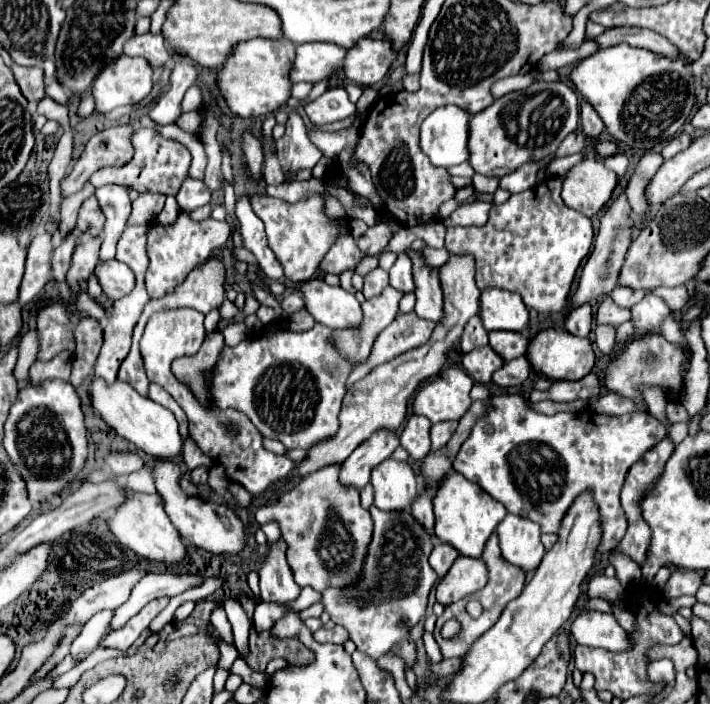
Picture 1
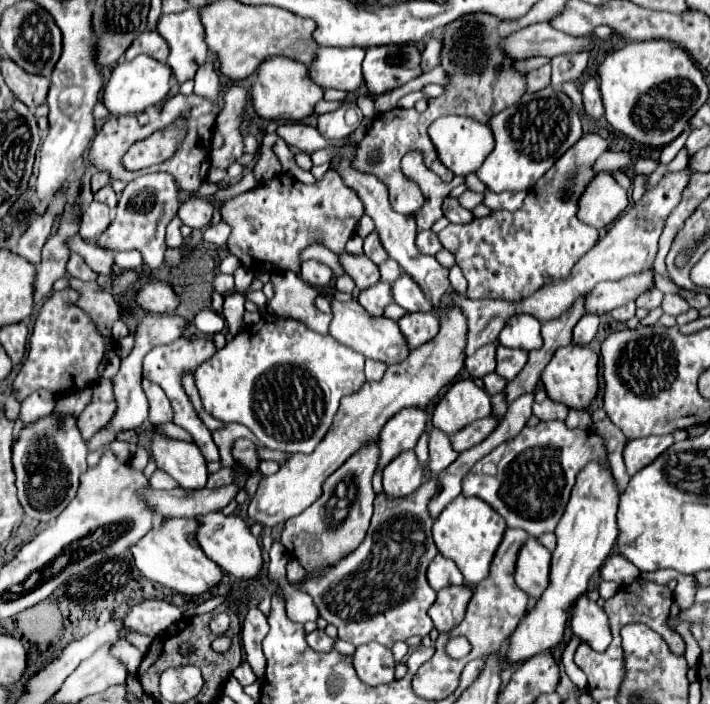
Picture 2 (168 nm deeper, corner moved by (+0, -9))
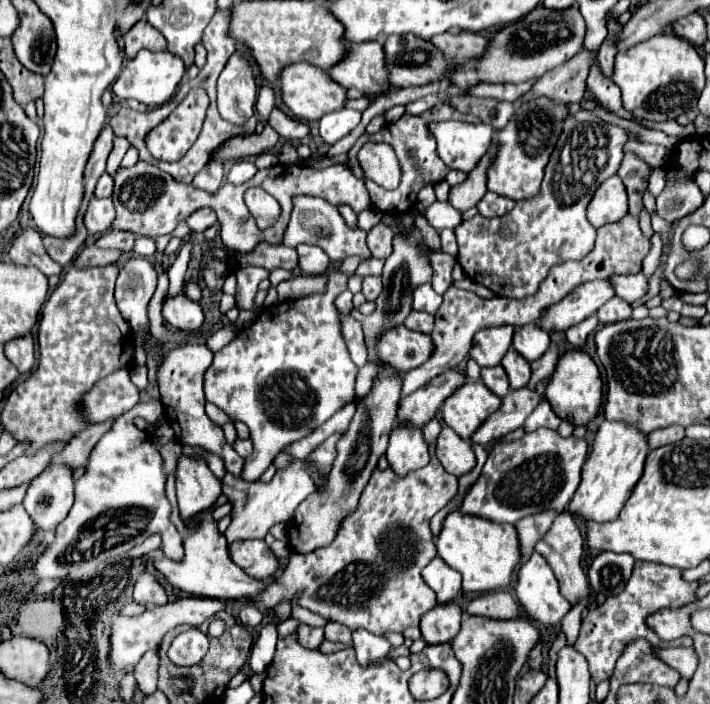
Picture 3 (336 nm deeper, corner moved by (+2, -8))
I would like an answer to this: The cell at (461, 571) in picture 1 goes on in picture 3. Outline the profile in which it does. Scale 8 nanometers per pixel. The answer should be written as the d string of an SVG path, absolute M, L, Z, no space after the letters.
M436 605L430 613L424 613L420 619L420 631L422 639L428 645L440 645L452 641L452 637L458 633L462 621L460 607L454 605Z

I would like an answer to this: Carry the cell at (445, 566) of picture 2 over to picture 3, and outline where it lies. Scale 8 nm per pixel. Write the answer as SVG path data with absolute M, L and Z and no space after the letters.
M434 557L422 571L422 579L436 593L436 601L440 605L448 605L460 593L460 573L450 569L440 557Z

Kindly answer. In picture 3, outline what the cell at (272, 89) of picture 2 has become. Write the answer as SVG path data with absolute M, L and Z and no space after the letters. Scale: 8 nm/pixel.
M310 63L288 65L280 73L280 87L282 87L282 99L284 99L284 103L302 121L320 121L326 113L340 111L346 105L346 101L348 101L346 89L342 85L338 85L330 77L328 71L318 69L316 65L310 65Z

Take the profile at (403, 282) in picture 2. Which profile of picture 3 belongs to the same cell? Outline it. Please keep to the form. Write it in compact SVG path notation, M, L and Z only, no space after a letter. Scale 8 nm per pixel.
M430 283L426 285L420 285L416 291L414 291L414 309L416 311L426 311L430 315L434 315L438 311L442 303L442 297L432 289Z

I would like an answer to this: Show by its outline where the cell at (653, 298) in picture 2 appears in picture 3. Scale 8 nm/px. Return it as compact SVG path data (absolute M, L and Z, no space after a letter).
M642 273L636 275L612 275L608 277L616 297L628 301L628 303L636 303L642 301L648 293L648 279Z

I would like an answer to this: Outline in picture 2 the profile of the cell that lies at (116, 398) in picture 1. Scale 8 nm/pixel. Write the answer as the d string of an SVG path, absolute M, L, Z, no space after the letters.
M156 426L150 428L150 452L156 466L170 474L180 488L198 490L204 488L208 472L206 460L202 458L196 444L184 440L172 440Z

